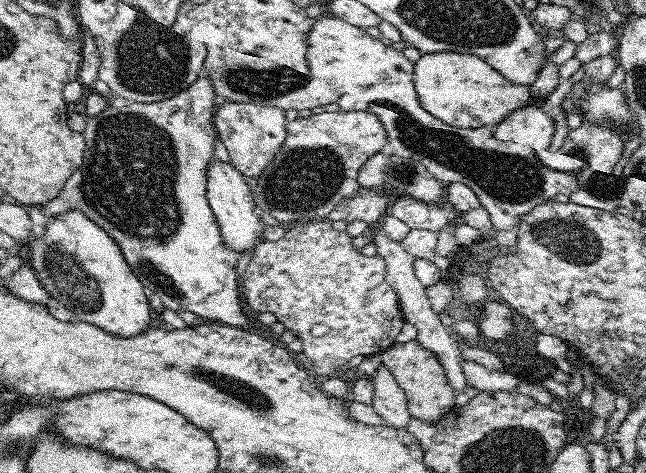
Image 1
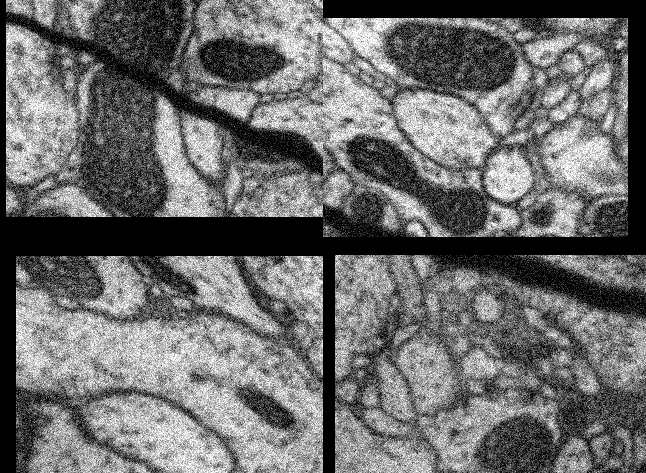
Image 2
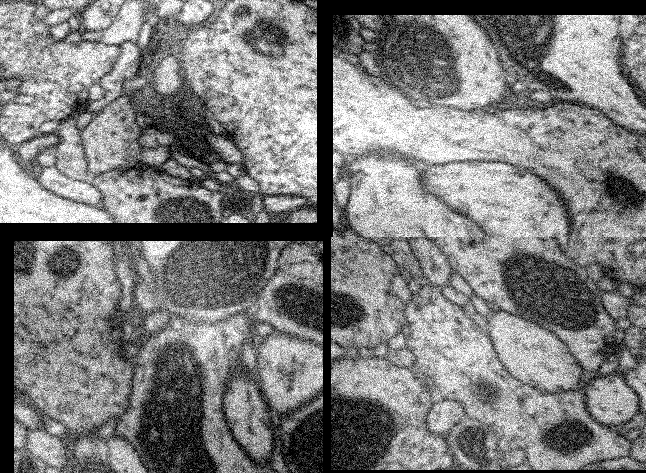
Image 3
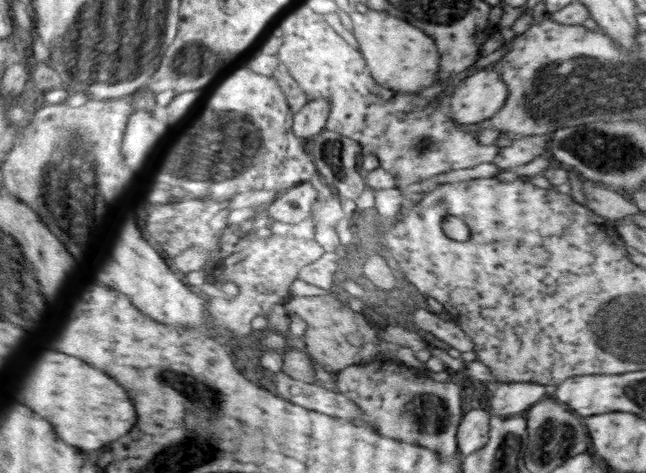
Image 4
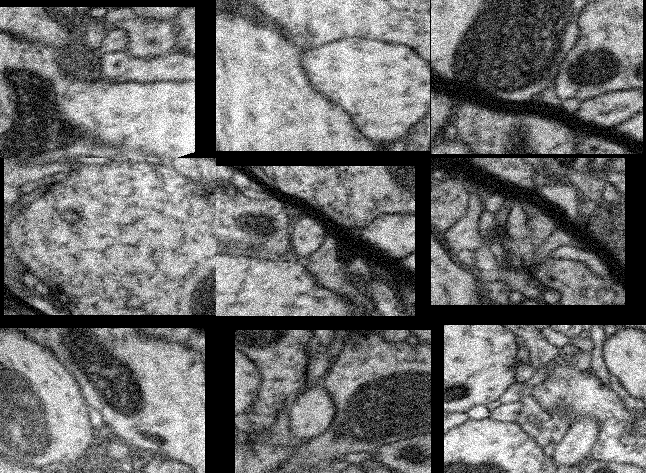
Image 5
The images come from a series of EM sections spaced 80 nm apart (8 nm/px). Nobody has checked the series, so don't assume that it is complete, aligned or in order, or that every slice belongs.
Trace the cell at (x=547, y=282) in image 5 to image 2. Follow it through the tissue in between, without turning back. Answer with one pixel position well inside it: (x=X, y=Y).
(x=434, y=384)

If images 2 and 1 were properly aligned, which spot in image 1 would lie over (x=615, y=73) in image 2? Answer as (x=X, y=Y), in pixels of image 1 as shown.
(x=615, y=35)

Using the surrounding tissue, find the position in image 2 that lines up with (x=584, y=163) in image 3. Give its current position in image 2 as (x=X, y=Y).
(x=236, y=393)

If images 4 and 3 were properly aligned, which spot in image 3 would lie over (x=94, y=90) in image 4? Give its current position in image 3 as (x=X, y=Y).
(x=192, y=312)

